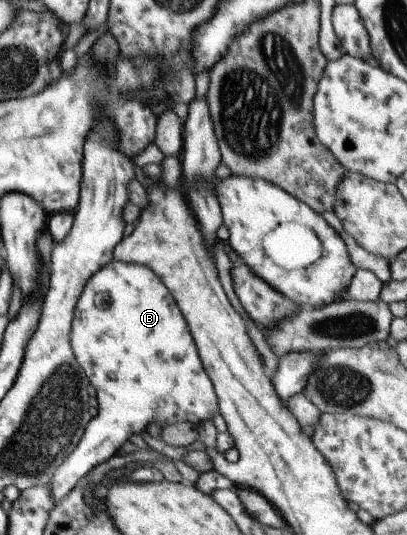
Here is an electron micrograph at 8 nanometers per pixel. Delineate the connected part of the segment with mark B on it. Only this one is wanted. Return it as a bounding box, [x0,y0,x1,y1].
[50,260,219,504]

